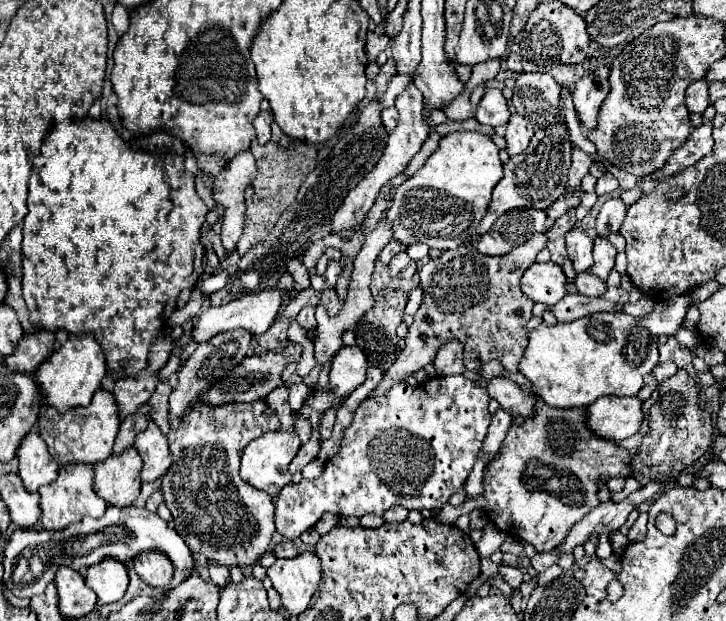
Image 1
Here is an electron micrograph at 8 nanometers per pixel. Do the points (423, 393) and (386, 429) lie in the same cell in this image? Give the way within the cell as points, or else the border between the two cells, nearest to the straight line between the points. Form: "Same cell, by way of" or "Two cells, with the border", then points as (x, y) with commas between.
Same cell, by way of (391, 414)

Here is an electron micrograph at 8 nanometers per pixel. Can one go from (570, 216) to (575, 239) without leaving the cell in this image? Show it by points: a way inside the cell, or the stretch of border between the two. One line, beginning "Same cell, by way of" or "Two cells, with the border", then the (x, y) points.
Two cells, with the border (577, 274), (577, 272), (574, 270), (572, 261), (569, 259), (566, 250), (565, 237), (570, 230), (573, 230), (576, 226), (578, 226)

